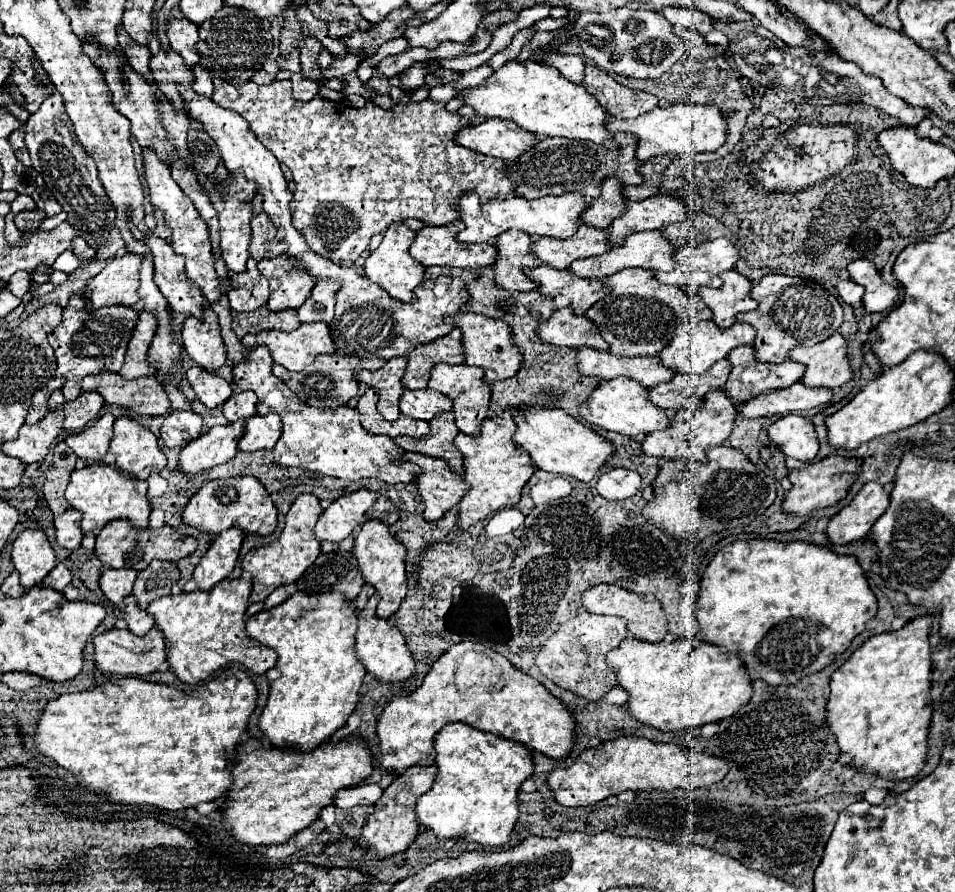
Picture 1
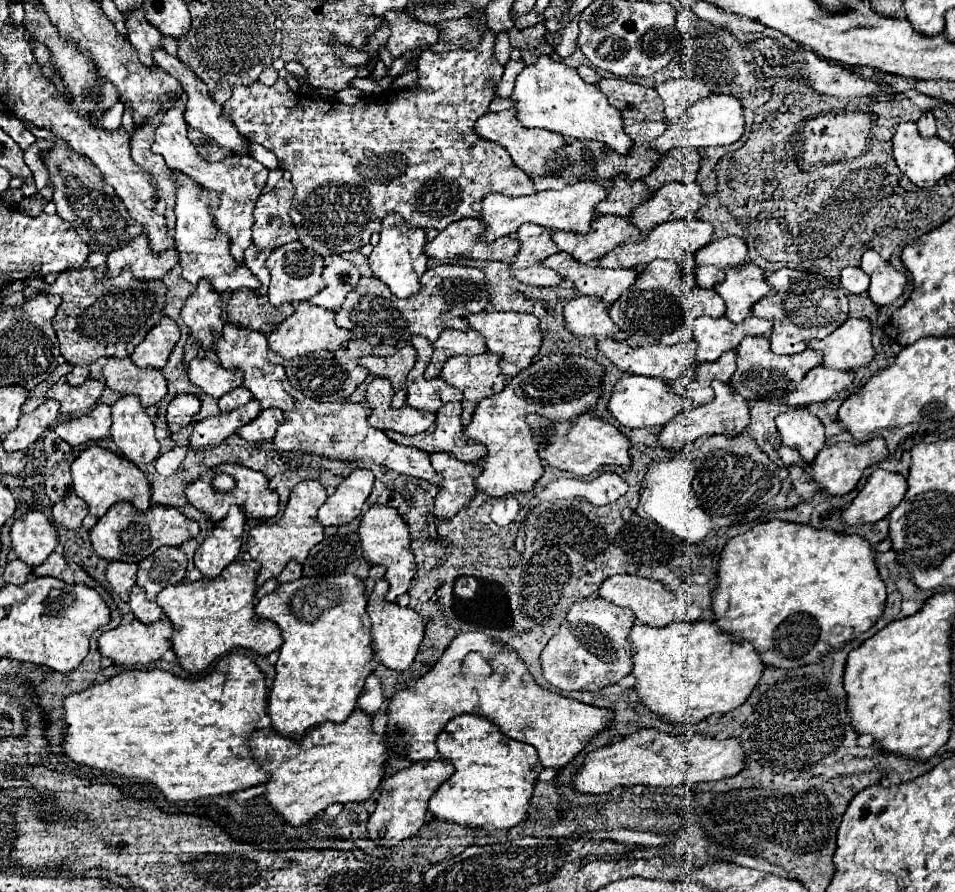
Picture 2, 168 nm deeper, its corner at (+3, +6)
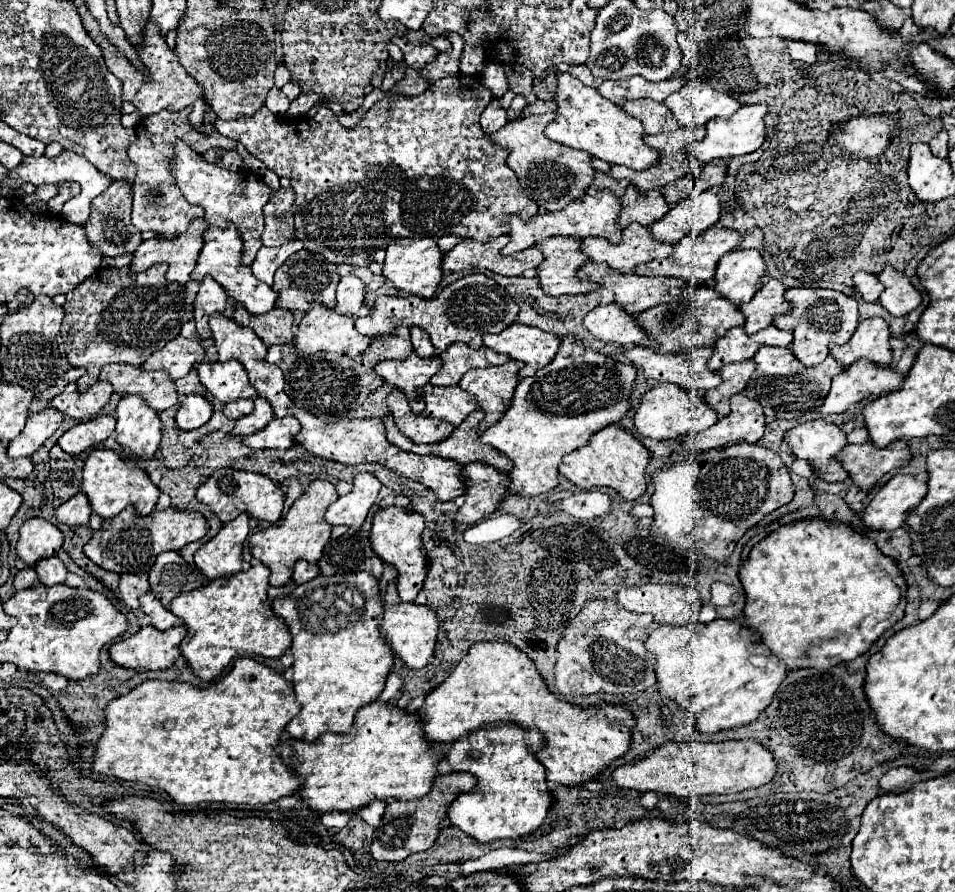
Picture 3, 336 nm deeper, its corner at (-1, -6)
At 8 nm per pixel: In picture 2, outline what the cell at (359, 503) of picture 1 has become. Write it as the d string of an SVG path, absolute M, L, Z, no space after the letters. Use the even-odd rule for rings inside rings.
M353 470L335 490L333 496L327 498L327 502L319 508L319 520L323 526L339 526L341 522L351 522L353 518L357 518L361 514L363 502L369 498L371 488L373 488L375 476L371 470Z

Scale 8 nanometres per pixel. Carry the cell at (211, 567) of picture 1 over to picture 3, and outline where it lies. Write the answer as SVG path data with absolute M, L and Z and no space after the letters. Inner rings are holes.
M241 514L237 520L225 524L219 534L195 552L195 564L209 580L229 578L241 570L243 542L249 534L249 516Z

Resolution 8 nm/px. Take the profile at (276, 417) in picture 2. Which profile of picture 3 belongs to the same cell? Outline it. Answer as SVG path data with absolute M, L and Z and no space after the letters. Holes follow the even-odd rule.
M289 416L289 418L273 418L263 430L259 430L257 434L251 434L247 438L243 438L243 444L253 448L253 450L265 450L265 448L289 448L293 446L293 440L297 436L297 432L301 432L301 424L297 418Z

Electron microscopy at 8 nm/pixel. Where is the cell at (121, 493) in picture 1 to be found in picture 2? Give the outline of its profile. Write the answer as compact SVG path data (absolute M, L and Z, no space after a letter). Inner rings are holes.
M97 444L85 448L79 458L71 466L73 476L73 490L77 496L81 496L89 504L89 514L103 516L115 502L127 500L137 510L145 512L151 506L151 484L141 468L137 468L133 462L109 452L107 448L101 448Z

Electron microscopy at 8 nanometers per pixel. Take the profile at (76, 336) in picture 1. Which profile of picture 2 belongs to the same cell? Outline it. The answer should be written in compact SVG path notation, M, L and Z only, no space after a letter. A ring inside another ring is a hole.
M97 266L61 272L57 282L51 285L43 278L27 281L33 288L59 294L63 298L53 318L53 328L59 338L61 354L69 364L73 364L71 374L67 374L67 382L71 386L83 384L89 378L91 362L101 356L131 356L137 344L147 336L149 328L157 326L161 316L165 316L167 286L161 280L137 280L129 268L123 268L117 278L107 278L105 272L107 266Z

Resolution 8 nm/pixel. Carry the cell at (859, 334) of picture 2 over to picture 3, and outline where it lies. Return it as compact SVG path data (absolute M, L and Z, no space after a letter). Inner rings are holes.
M885 320L861 322L849 342L837 346L831 344L829 354L845 368L853 362L867 358L877 366L889 366L891 346L889 346L889 326Z

